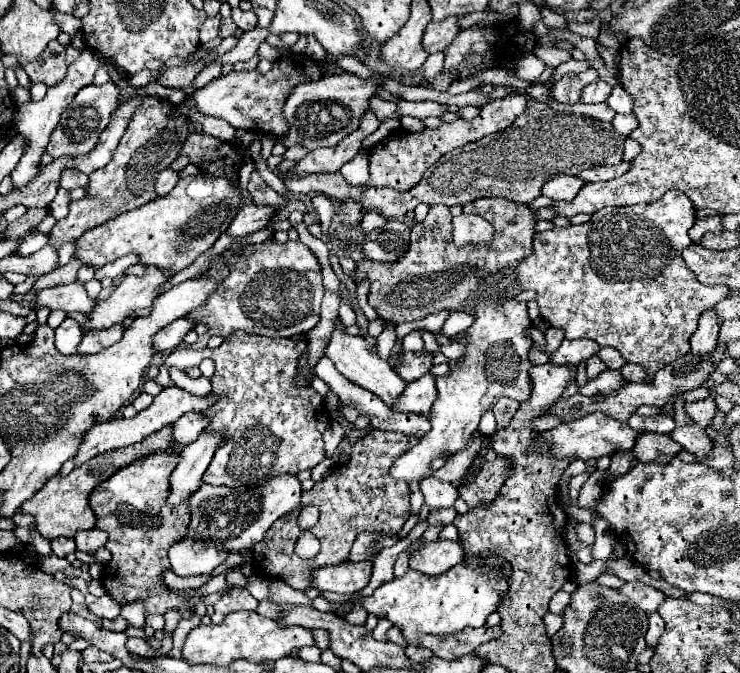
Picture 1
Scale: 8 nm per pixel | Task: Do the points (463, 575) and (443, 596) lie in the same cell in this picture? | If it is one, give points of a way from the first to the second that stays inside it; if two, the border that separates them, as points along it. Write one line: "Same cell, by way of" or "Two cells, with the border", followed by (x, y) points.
Same cell, by way of (455, 592)

